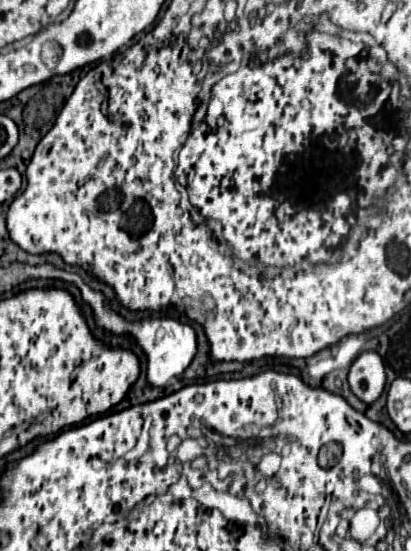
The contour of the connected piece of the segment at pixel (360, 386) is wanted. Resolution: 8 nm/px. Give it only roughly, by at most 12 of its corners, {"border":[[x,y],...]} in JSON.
{"border":[[363,351],[349,369],[349,387],[373,403],[385,387],[377,351]]}

